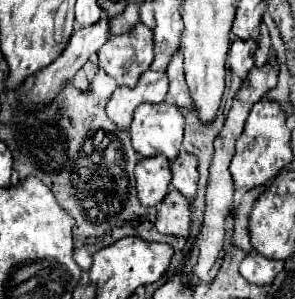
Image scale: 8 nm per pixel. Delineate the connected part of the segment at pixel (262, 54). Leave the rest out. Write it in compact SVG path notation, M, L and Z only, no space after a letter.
M261 24L259 46L257 46L257 52L255 52L255 66L265 66L265 64L267 64L267 60L269 60L269 48L271 48L269 32L267 32L267 26Z

